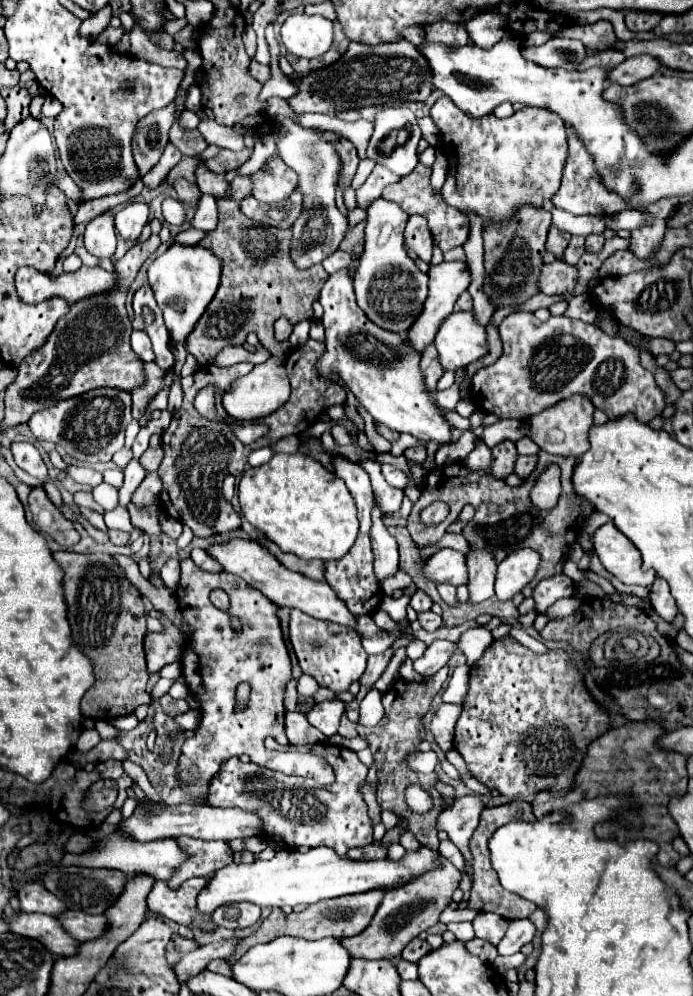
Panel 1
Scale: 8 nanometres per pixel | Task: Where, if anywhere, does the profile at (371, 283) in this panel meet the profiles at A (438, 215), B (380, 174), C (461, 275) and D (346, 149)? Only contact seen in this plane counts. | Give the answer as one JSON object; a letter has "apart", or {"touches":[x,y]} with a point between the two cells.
{"A":{"touches":[396,204]},"B":{"touches":[371,202]},"C":{"touches":[422,307]},"D":"apart"}

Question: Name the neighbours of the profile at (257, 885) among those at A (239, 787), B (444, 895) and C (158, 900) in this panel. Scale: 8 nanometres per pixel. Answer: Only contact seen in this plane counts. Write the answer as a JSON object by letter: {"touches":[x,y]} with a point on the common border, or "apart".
{"A":{"touches":[329,847]},"B":{"touches":[431,870]},"C":{"touches":[197,898]}}

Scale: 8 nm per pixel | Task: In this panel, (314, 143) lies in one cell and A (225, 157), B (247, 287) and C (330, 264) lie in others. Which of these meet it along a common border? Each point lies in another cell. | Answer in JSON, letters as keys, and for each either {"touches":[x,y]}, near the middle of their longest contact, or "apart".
{"A":"apart","B":{"touches":[291,258]},"C":{"touches":[329,255]}}

